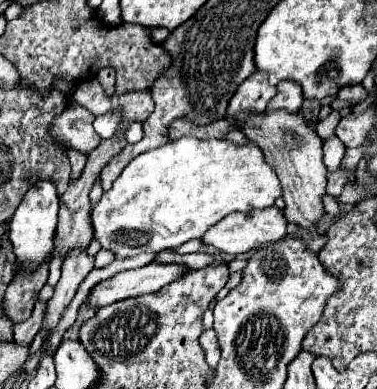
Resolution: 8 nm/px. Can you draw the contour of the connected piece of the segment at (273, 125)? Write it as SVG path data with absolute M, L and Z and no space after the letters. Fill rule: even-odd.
M274 110L270 114L238 114L238 122L242 122L242 132L248 140L254 140L270 166L276 170L282 184L282 198L286 202L286 218L288 222L298 224L300 228L312 230L316 220L324 214L322 194L326 192L326 166L322 162L322 140L316 132L312 132L300 112Z

